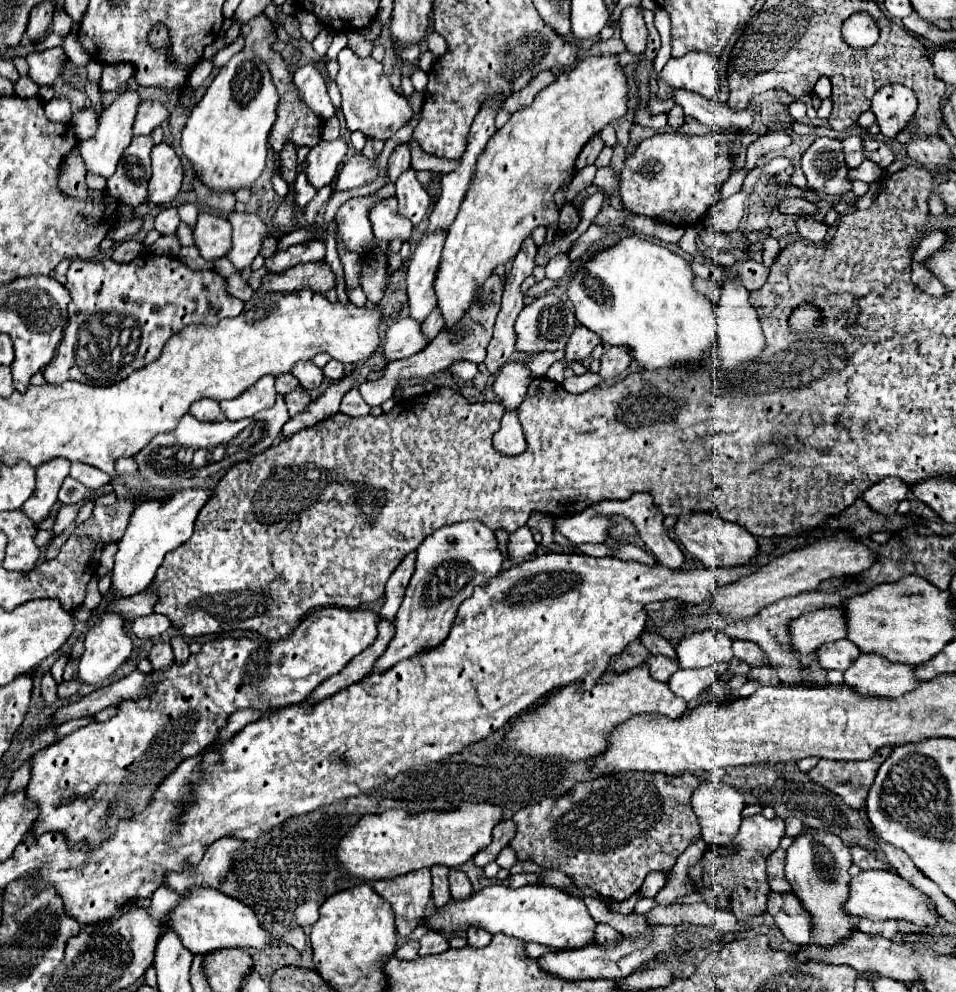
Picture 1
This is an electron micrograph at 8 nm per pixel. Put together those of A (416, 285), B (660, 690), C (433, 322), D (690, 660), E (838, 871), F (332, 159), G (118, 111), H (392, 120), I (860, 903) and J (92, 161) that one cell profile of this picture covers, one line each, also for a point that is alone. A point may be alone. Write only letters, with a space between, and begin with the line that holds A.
A
B
C
D
E
F
G J
H
I

